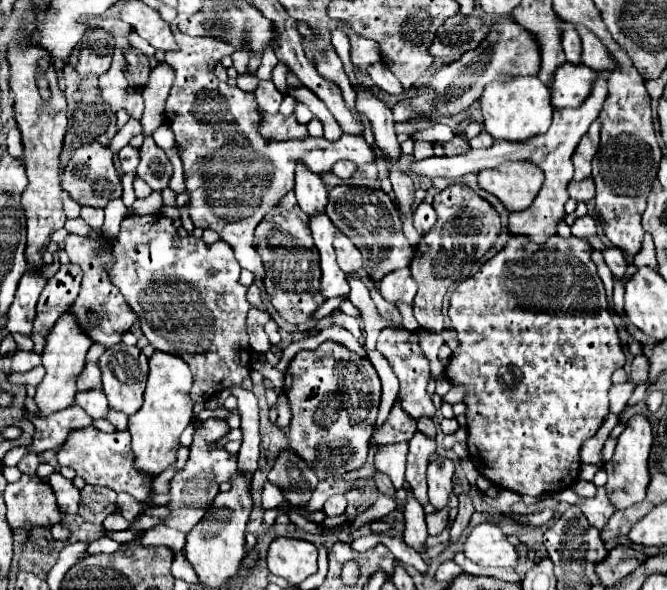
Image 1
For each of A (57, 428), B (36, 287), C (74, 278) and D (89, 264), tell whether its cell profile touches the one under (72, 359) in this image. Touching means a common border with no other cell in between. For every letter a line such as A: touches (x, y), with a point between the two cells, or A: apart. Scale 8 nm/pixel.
A: touches (56, 411)
B: apart
C: touches (49, 332)
D: touches (80, 327)

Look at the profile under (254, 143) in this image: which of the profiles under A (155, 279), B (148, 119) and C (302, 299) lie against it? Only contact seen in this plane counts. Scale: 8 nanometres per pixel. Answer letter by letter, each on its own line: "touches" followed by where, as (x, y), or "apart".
A: touches (233, 252)
B: touches (170, 88)
C: touches (261, 261)

